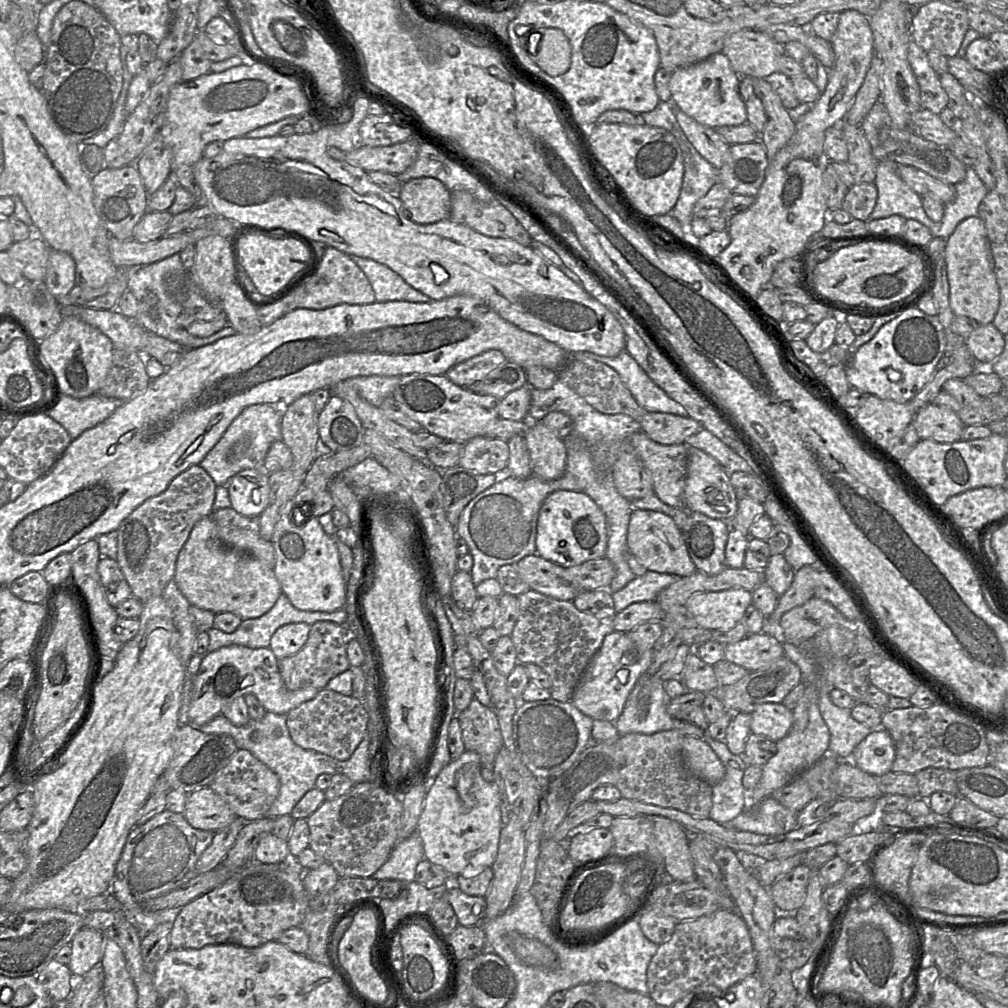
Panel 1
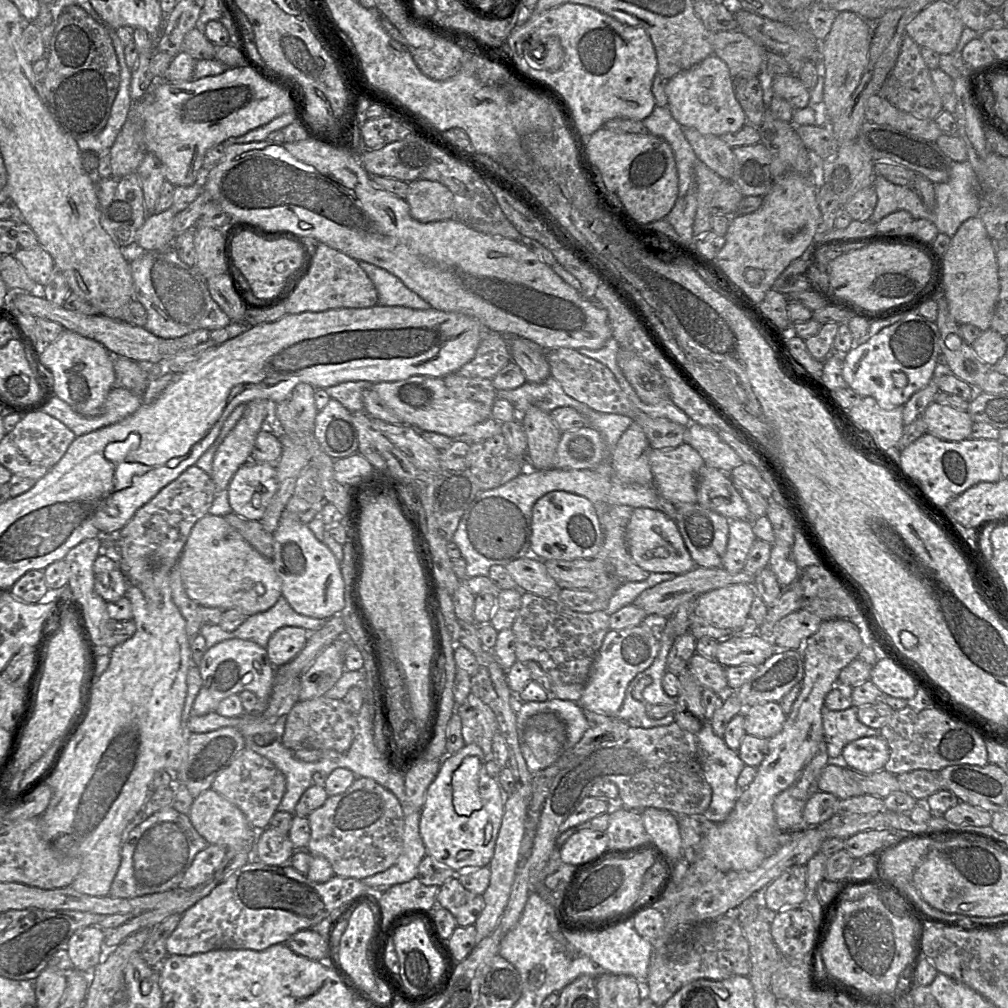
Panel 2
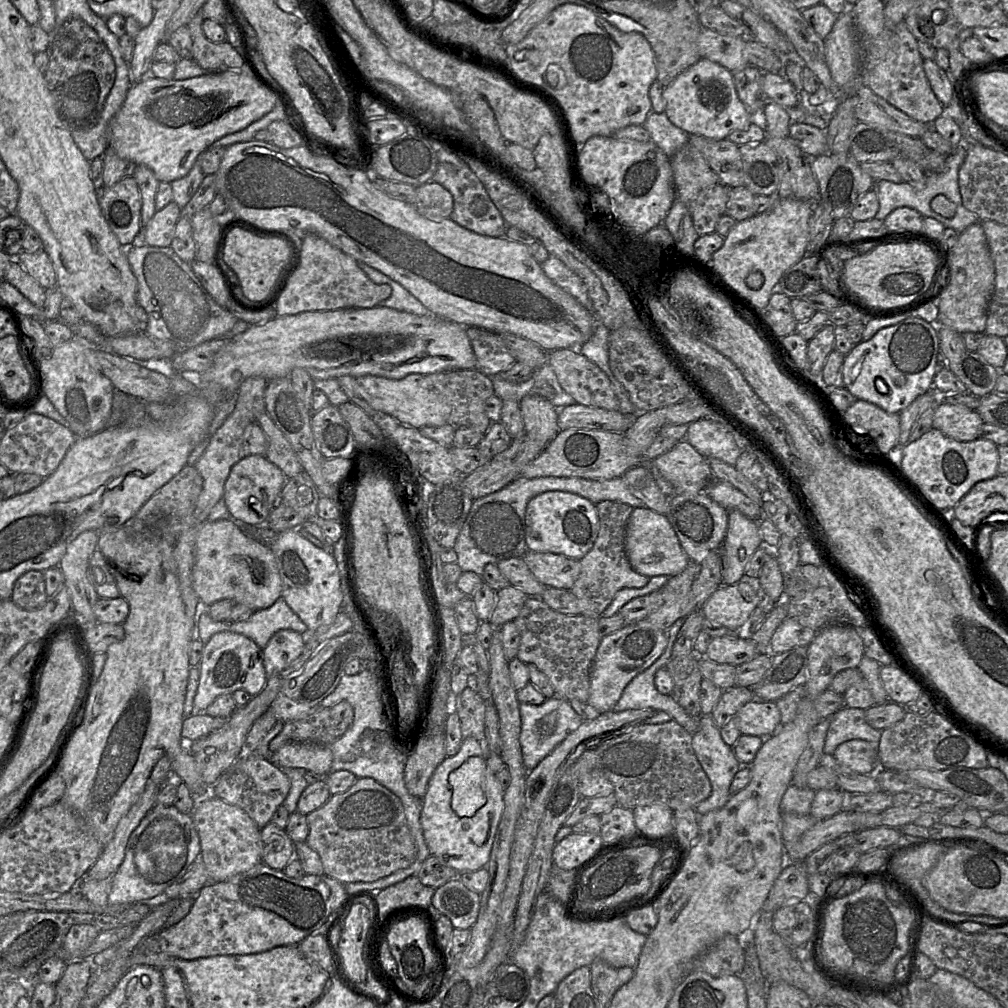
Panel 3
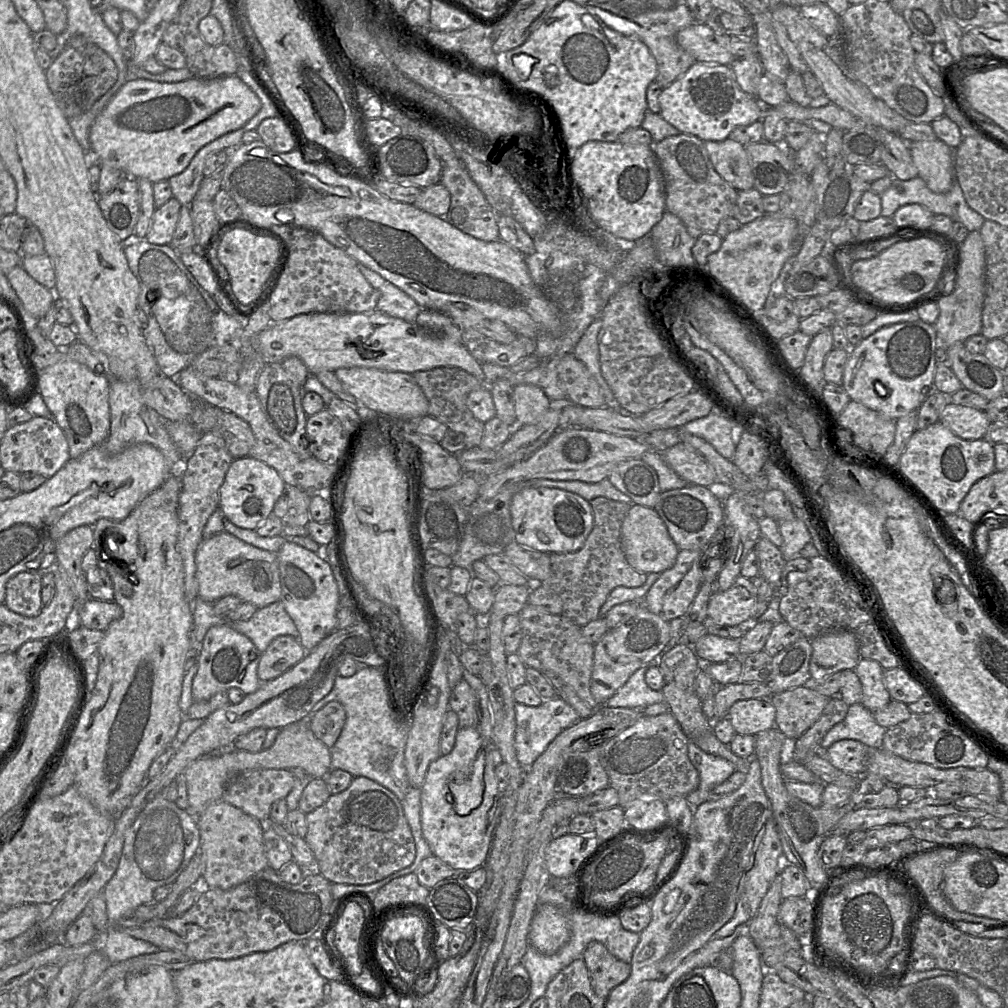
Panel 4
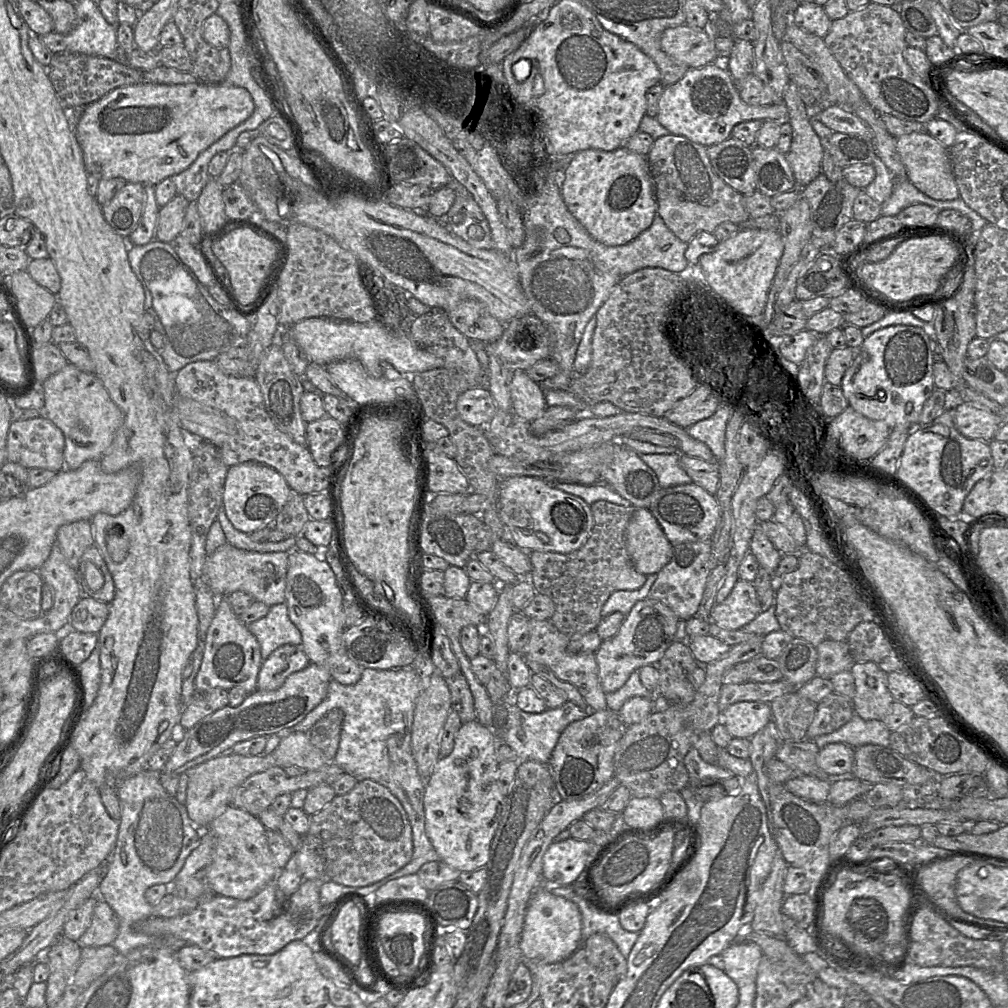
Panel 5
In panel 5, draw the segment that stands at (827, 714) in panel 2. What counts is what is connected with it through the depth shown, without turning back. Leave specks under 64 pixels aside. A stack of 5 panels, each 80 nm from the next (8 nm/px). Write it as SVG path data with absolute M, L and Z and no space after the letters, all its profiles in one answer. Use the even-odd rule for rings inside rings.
M854 712L842 727L829 734L815 737L813 742L820 749L830 743L844 743L853 748L867 744L889 747L890 734L882 720L865 720Z

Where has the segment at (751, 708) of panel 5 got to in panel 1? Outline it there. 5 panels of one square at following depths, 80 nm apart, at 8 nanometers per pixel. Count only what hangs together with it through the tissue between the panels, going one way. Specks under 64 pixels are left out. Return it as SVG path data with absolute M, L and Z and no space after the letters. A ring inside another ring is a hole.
M763 703L751 713L751 733L778 742L793 724L793 712L782 703Z

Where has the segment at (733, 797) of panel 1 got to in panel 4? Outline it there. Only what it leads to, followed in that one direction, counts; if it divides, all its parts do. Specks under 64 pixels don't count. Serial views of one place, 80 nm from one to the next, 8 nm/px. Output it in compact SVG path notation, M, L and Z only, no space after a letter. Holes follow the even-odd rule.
M691 740L688 744L688 757L693 766L698 770L700 778L698 788L685 797L690 804L690 809L694 818L696 810L701 804L710 800L718 800L720 797L722 797L722 795L714 795L712 790L716 785L727 780L736 771L736 769L733 763L730 761L722 757L706 753L699 746L697 746L694 741Z

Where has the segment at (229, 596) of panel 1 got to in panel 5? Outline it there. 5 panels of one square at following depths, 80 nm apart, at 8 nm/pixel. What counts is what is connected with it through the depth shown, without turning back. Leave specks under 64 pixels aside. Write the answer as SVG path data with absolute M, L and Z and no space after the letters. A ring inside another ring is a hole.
M229 543L220 546L213 554L208 555L203 565L203 581L216 597L227 597L233 592L243 591L251 595L254 601L274 606L286 601L286 576L288 571L288 552L258 553L238 549Z

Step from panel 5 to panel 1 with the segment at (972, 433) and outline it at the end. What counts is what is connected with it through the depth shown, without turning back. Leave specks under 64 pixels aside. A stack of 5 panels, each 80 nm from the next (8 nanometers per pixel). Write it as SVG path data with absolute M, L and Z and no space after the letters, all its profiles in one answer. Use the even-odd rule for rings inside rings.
M928 403L919 409L912 421L920 439L952 443L962 437L965 425L957 412L945 405Z

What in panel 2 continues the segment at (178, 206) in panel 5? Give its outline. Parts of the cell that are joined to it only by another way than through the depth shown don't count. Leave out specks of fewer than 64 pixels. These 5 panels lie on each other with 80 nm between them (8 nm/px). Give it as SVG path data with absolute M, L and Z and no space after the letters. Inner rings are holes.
M171 209L160 213L149 213L137 233L136 241L146 251L168 250L172 247L174 213Z

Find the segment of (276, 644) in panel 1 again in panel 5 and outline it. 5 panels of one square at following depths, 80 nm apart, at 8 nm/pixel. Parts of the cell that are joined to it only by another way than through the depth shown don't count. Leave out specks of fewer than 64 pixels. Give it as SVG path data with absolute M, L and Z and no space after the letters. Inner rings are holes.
M285 644L278 647L261 665L257 690L277 690L292 673L303 670L309 663L302 646Z

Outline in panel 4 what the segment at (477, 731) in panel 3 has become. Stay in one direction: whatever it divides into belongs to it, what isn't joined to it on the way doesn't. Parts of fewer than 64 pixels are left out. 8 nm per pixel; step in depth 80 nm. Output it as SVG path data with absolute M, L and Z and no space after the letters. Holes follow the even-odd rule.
M461 679L451 690L449 709L458 715L459 729L477 727L476 699L469 684Z

